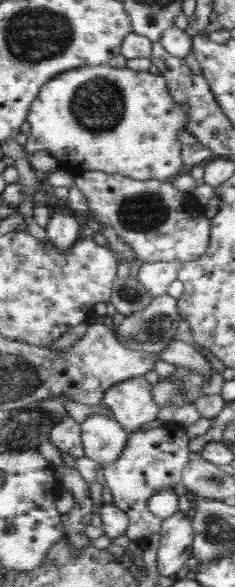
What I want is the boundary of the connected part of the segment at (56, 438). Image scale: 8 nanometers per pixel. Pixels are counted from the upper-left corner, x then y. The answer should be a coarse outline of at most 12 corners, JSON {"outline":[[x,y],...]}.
{"outline":[[66,416],[51,442],[76,459],[87,456],[82,423]]}

